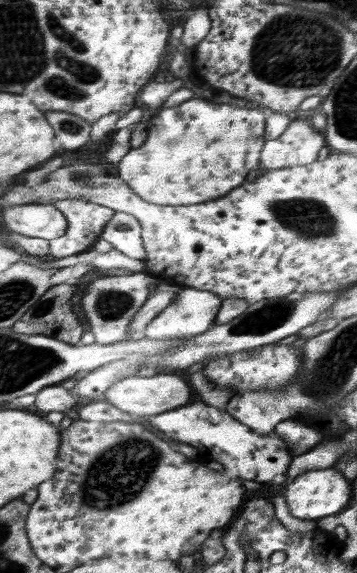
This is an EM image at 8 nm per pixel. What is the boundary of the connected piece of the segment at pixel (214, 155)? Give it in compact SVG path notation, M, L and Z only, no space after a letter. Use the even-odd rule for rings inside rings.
M194 96L176 108L161 110L146 123L146 142L122 157L117 164L118 176L146 202L160 206L186 206L220 198L238 188L246 174L258 166L266 119L259 109L214 106L206 98Z

